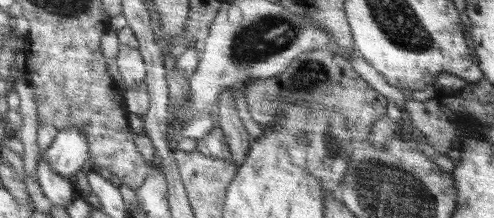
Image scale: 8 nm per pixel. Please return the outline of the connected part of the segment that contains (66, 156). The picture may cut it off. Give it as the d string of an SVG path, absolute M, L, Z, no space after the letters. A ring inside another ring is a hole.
M73 126L60 131L45 157L62 176L75 180L79 171L90 166L91 142L84 131Z

